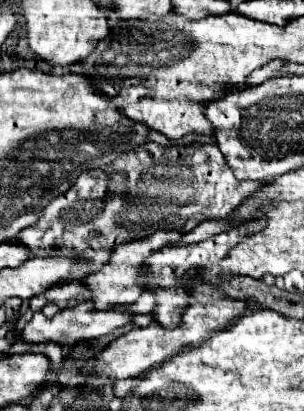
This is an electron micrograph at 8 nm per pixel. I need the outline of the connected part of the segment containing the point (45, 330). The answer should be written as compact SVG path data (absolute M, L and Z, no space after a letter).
M144 290L142 292L144 298L140 298L138 302L130 305L114 306L110 310L92 310L94 304L90 300L84 300L80 304L76 304L74 308L66 308L62 312L58 312L54 318L46 320L46 316L42 312L36 312L32 316L32 320L26 324L24 328L24 340L30 342L46 342L46 340L54 340L60 342L64 348L74 346L78 340L96 340L102 338L106 334L110 334L116 328L122 328L126 324L132 322L134 315L150 314L156 308L156 294L152 290Z

